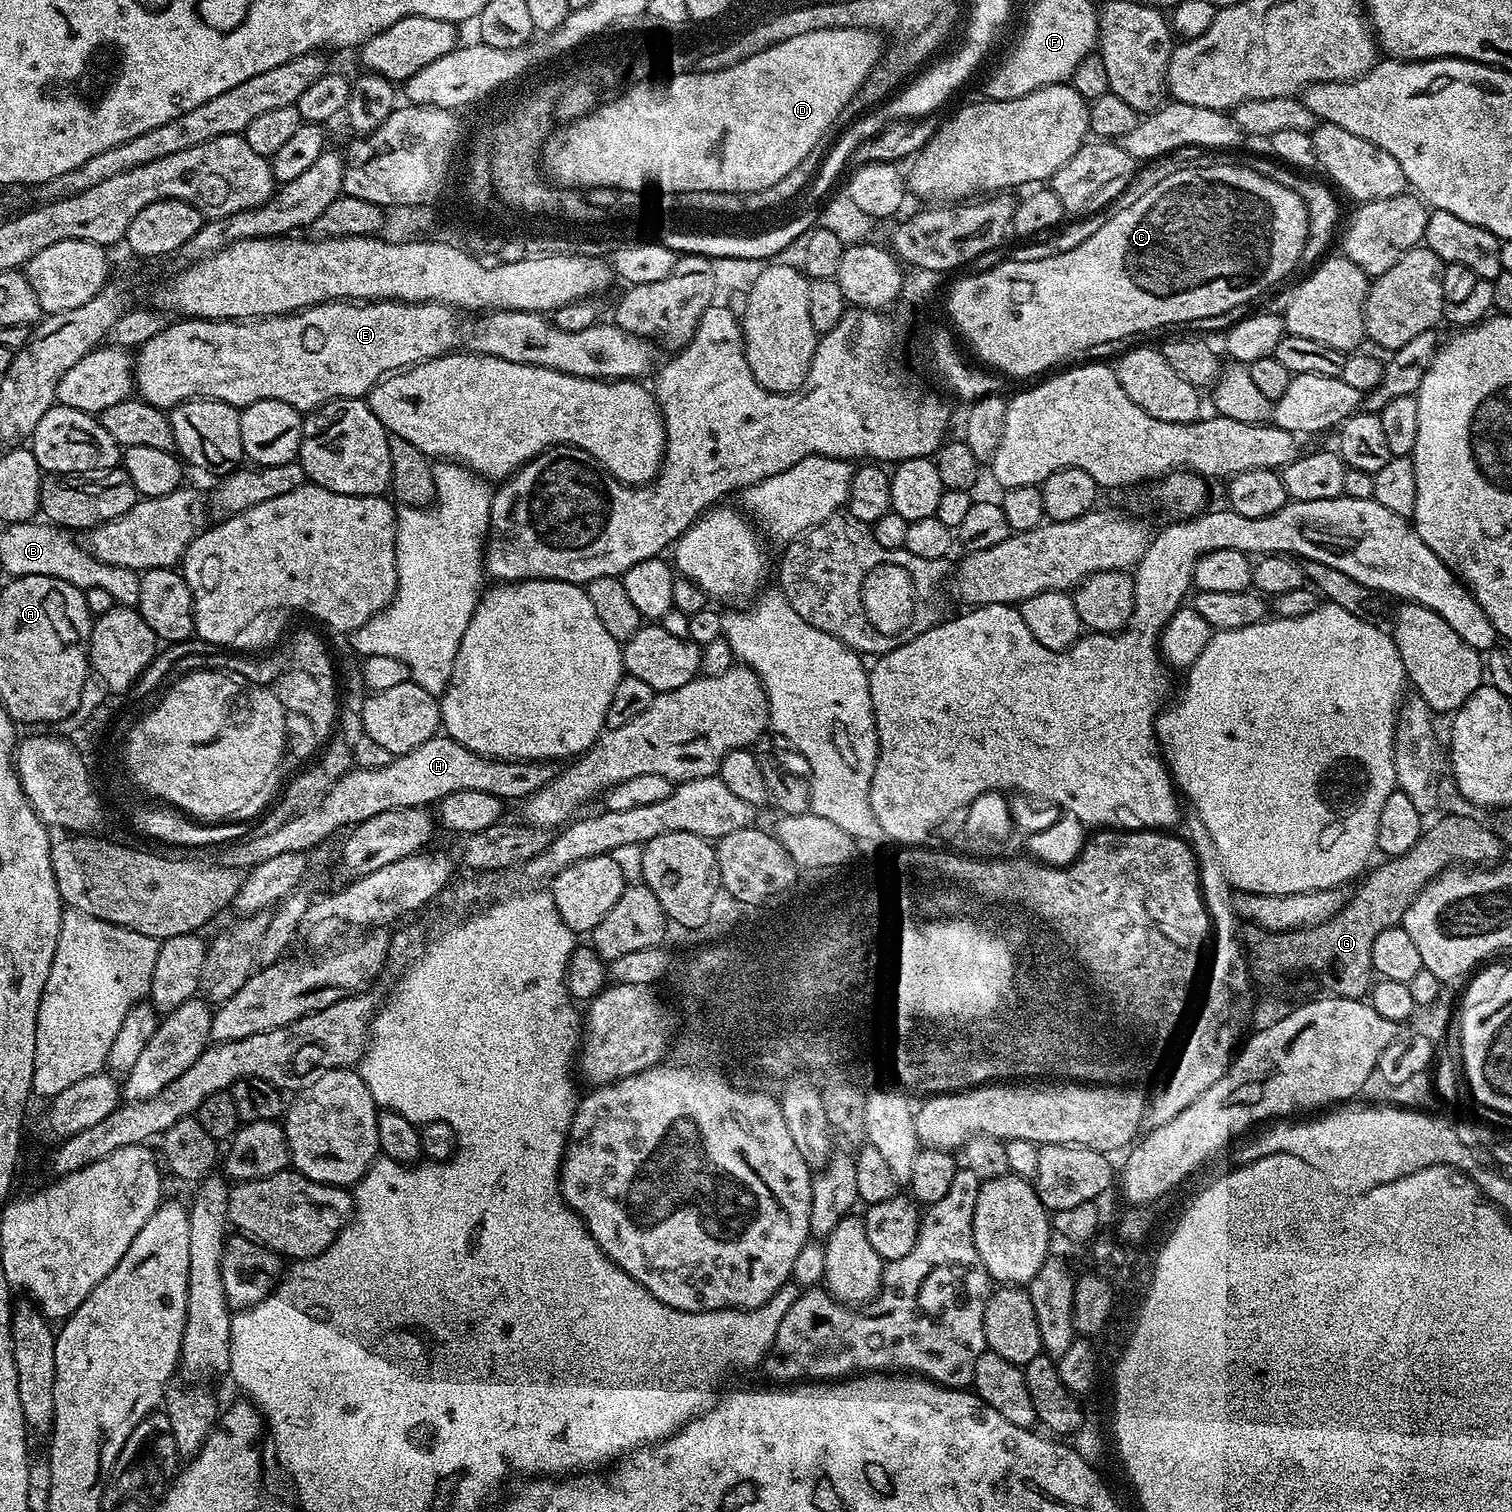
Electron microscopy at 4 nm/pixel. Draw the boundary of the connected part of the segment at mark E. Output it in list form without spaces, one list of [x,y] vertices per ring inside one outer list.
[[[327,300],[324,304],[315,304],[309,308],[301,308],[287,316],[261,316],[250,320],[202,320],[199,318],[180,318],[172,324],[165,323],[164,329],[150,342],[134,352],[134,388],[148,404],[156,408],[171,410],[183,400],[221,400],[233,404],[238,410],[244,409],[248,404],[259,400],[281,400],[290,406],[301,410],[315,410],[321,404],[330,400],[350,400],[367,397],[375,384],[380,383],[385,376],[407,370],[413,364],[421,364],[424,360],[433,360],[435,356],[445,355],[457,347],[456,316],[449,305],[446,304],[408,304],[404,300],[374,300],[371,302],[353,302],[350,300]]]

